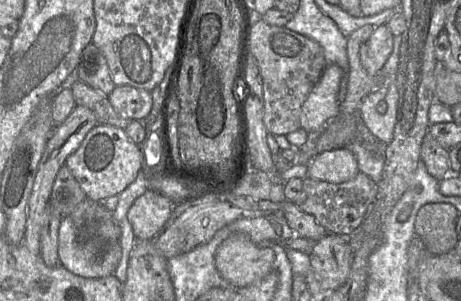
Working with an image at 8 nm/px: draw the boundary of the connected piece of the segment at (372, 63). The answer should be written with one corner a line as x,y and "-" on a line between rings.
386,25
377,27
366,42
366,58
363,68
375,75
386,63
393,50
394,35

